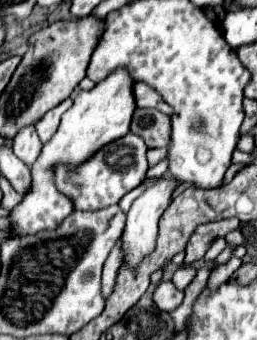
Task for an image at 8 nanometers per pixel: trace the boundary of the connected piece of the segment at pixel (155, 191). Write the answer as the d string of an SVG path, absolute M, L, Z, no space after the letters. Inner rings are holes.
M164 176L160 178L156 184L148 186L130 206L130 210L126 212L126 228L122 234L122 242L124 242L124 262L136 266L136 262L140 262L140 258L144 258L146 254L150 254L154 250L156 244L156 234L158 234L158 220L164 214L164 210L168 208L168 204L172 202L172 194L174 190L180 186L180 180L172 178L172 176Z

